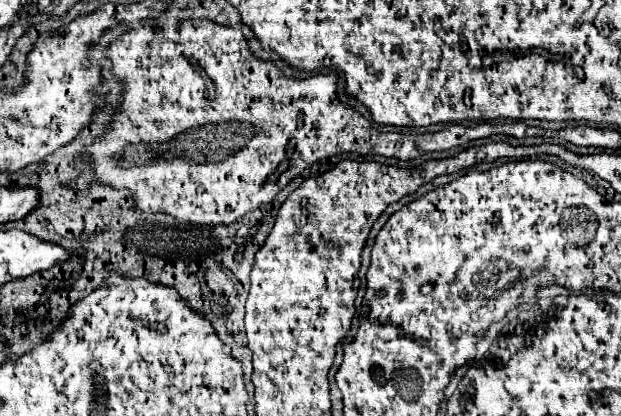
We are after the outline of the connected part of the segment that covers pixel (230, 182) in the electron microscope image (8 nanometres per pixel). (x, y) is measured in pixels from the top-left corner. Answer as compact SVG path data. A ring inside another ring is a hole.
M187 20L187 22L167 22L163 28L141 28L141 30L129 30L119 34L111 46L105 52L111 62L113 62L113 74L117 78L121 78L125 82L123 88L123 102L121 102L121 110L117 112L113 126L109 126L107 134L97 140L95 144L91 144L91 166L97 174L97 178L117 190L121 188L129 188L135 196L135 206L143 212L167 212L171 216L175 216L177 220L187 220L187 222L195 222L195 224L231 224L235 220L239 220L243 214L247 214L253 208L259 208L261 204L269 204L273 202L273 198L279 194L279 190L285 188L285 184L289 184L297 174L301 174L305 168L309 168L315 162L327 160L335 154L341 152L353 152L359 156L387 156L387 158L397 158L397 160L415 160L421 158L427 152L437 152L437 150L449 150L453 146L461 146L467 144L471 140L477 138L489 138L495 134L507 134L507 136L515 136L515 138L527 138L527 136L543 136L543 138L555 138L555 132L549 130L541 130L541 128L529 128L525 124L479 124L479 126L463 126L463 124L451 124L441 132L435 134L391 134L391 132L379 132L375 130L375 126L366 120L351 106L345 106L339 98L337 98L337 82L339 76L333 74L317 74L317 76L309 76L309 78L287 78L281 70L277 70L277 66L267 58L259 58L255 54L251 54L247 40L243 36L243 32L239 28L233 26L219 26L215 22L209 20ZM287 146L293 146L291 150L291 166L289 166L289 176L281 176L279 180L271 180L271 176L275 174L275 170L279 168L279 164L285 160L287 154Z

